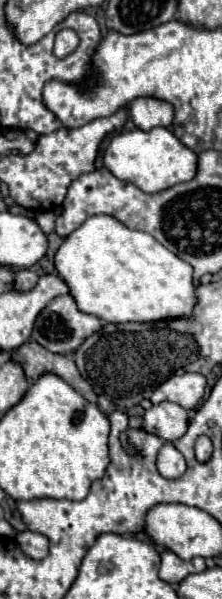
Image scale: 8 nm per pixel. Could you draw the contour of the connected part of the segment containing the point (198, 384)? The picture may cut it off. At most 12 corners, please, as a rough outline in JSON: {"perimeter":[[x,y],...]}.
{"perimeter":[[200,373],[172,375],[150,397],[192,409],[202,399]]}

